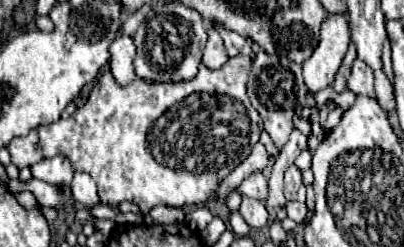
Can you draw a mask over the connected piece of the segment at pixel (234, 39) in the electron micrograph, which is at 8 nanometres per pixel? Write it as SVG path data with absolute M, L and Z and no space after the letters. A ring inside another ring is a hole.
M217 27L217 31L221 33L221 37L225 41L225 49L227 49L229 57L235 57L239 53L251 53L251 43L245 37L241 37L239 33L231 33L221 27Z

